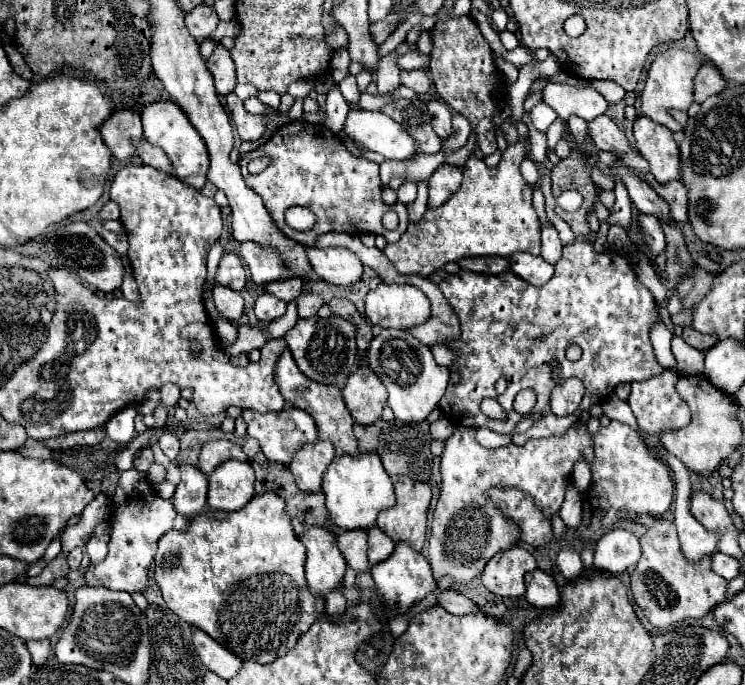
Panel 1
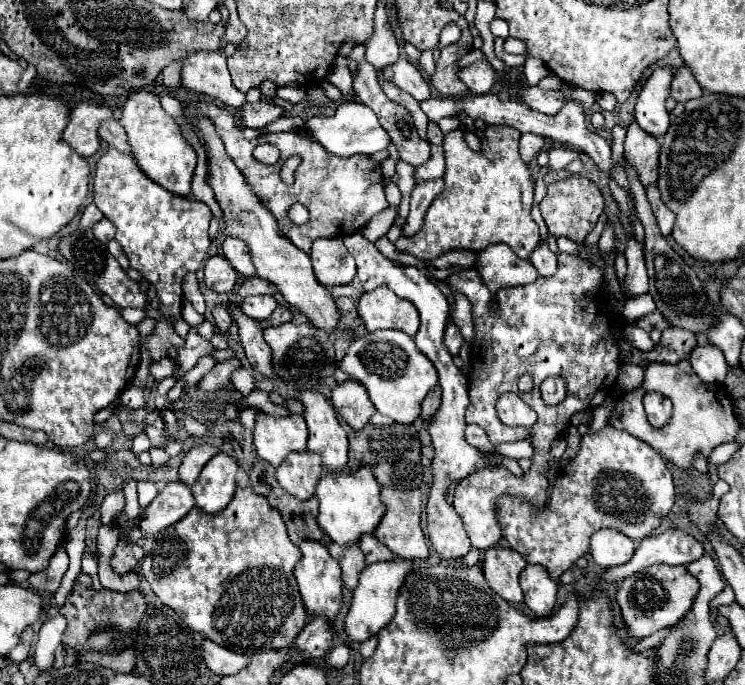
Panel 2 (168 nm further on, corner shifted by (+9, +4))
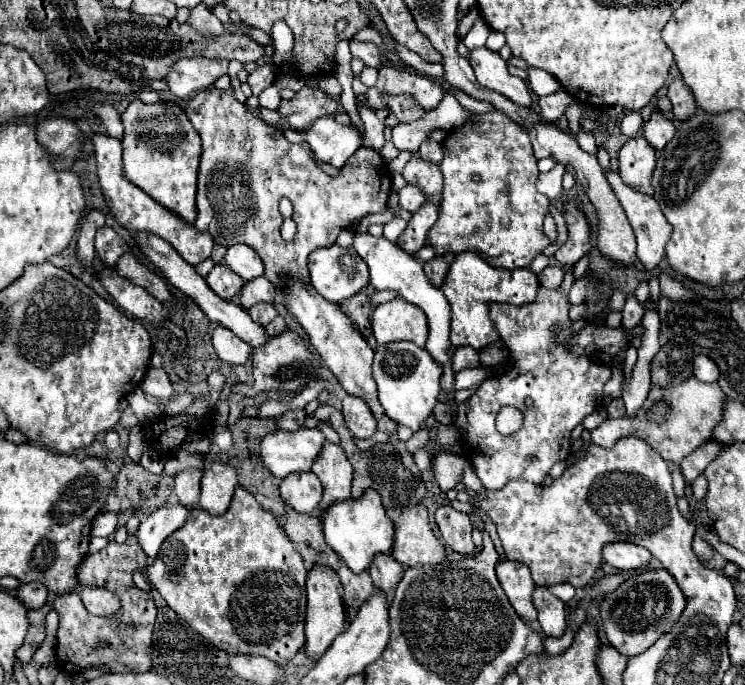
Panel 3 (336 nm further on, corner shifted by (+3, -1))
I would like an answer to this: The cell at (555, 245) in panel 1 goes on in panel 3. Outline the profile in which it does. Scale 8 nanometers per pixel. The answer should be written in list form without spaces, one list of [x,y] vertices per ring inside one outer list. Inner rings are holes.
[[[546,266],[540,274],[538,274],[540,286],[544,288],[558,288],[564,280],[564,270],[560,266]]]

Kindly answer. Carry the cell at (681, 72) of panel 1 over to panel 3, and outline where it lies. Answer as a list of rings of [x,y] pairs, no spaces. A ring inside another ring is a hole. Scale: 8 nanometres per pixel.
[[[654,110],[650,120],[644,124],[644,138],[656,150],[662,150],[668,144],[668,140],[674,136],[674,132],[676,128],[672,120],[668,120],[660,110]]]

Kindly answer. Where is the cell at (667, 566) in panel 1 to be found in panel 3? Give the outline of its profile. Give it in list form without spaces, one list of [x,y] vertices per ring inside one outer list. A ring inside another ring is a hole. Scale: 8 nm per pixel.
[[[652,570],[634,580],[626,580],[602,602],[602,622],[610,644],[624,656],[636,656],[650,648],[662,634],[670,632],[674,622],[686,608],[686,596],[676,584],[674,576],[664,570]]]

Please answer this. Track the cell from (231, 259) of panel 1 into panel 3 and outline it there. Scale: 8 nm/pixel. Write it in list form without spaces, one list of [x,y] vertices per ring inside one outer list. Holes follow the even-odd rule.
[[[224,264],[214,266],[212,272],[206,276],[206,282],[218,296],[226,300],[232,300],[244,286],[244,280],[234,272],[230,272],[230,268],[226,268]]]

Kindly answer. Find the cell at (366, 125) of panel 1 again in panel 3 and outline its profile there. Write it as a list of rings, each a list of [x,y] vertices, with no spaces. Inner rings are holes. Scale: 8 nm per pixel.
[[[332,116],[318,118],[304,132],[304,138],[314,154],[334,168],[340,168],[358,148],[362,148],[360,130],[354,124],[338,124]]]

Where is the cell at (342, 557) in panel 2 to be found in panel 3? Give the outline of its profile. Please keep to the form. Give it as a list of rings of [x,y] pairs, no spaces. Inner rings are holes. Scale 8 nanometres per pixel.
[[[342,564],[338,568],[338,576],[344,586],[344,602],[352,608],[360,608],[374,592],[374,582],[370,580],[368,570],[354,574],[350,572],[350,568],[346,568],[346,564]]]

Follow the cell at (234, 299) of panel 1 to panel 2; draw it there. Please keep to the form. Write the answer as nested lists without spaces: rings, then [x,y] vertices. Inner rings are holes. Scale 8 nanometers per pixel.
[[[216,305],[216,309],[214,309],[214,325],[216,325],[218,331],[228,331],[232,327],[232,319],[230,319],[224,305]]]

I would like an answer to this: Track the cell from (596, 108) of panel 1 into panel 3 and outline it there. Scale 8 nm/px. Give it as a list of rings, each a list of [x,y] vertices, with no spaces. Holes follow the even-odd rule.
[[[474,48],[470,52],[470,64],[476,72],[476,80],[482,88],[494,90],[506,98],[510,98],[514,104],[530,108],[534,106],[534,98],[526,86],[526,82],[518,76],[512,76],[506,70],[506,62],[500,58],[498,52],[492,52],[488,48]]]

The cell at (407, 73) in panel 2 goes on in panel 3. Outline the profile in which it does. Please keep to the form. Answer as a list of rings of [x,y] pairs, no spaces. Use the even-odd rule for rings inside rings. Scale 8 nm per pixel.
[[[382,66],[378,70],[376,88],[390,96],[410,94],[422,104],[424,110],[436,108],[444,96],[444,90],[432,78],[400,66]]]

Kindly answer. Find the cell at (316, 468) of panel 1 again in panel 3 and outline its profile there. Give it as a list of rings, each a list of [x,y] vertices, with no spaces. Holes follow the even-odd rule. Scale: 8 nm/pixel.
[[[292,472],[280,482],[280,496],[296,512],[310,514],[322,500],[322,484],[314,472]]]

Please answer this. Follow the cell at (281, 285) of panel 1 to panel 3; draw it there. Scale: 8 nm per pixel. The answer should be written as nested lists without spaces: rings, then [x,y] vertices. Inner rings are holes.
[[[254,278],[252,282],[246,282],[240,292],[240,304],[244,308],[252,308],[260,302],[274,302],[276,300],[276,286],[266,278]]]

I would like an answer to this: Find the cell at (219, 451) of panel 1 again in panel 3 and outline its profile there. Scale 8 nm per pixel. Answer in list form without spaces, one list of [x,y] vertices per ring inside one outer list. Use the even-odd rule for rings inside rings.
[[[188,468],[188,470],[180,472],[180,474],[176,474],[174,492],[176,492],[180,504],[186,504],[188,508],[198,504],[202,472],[204,472],[204,468]]]

